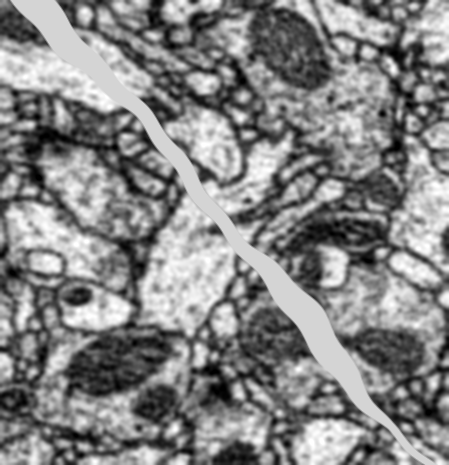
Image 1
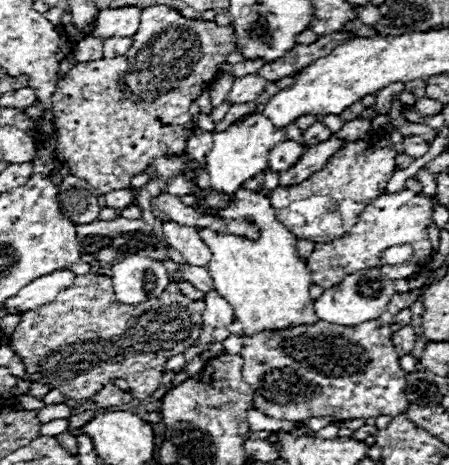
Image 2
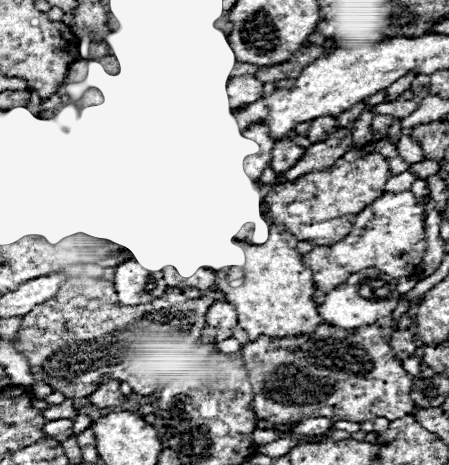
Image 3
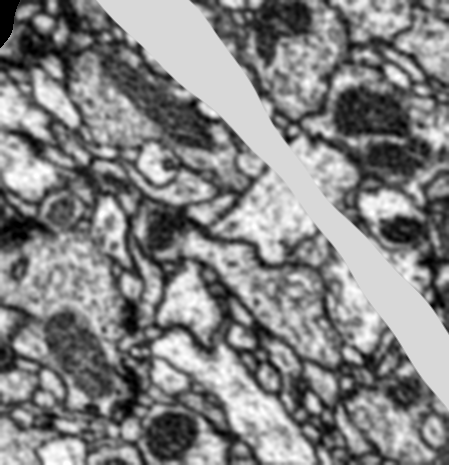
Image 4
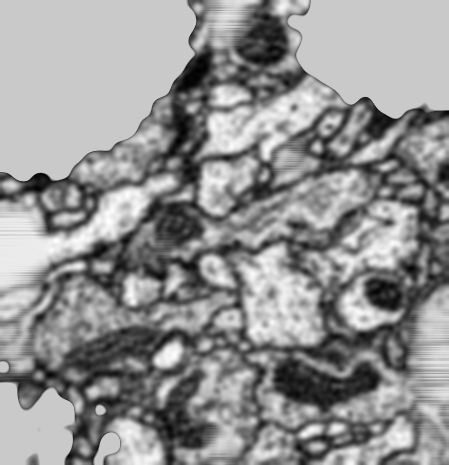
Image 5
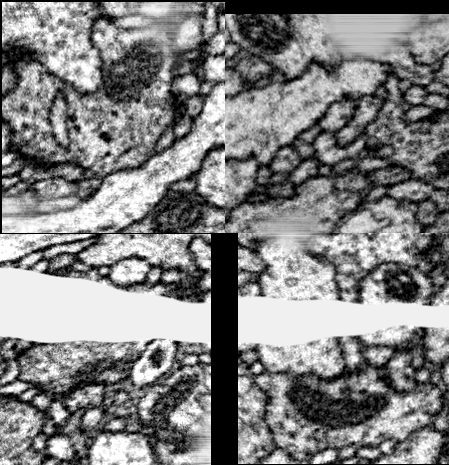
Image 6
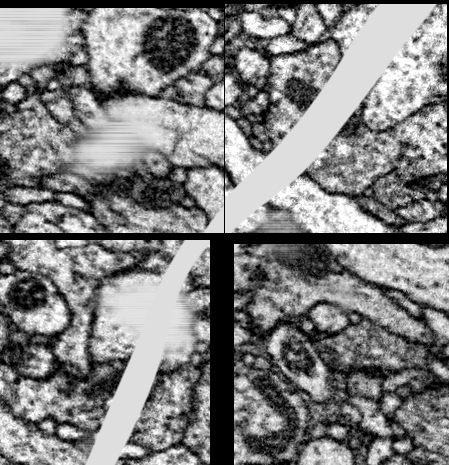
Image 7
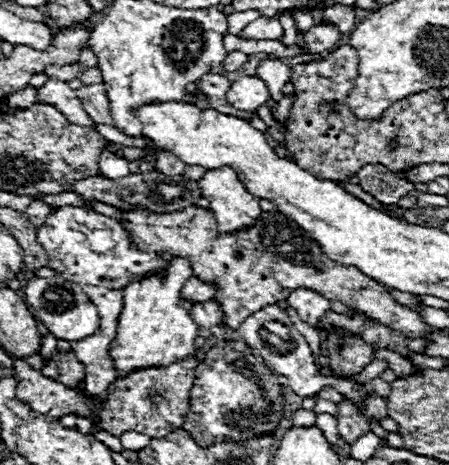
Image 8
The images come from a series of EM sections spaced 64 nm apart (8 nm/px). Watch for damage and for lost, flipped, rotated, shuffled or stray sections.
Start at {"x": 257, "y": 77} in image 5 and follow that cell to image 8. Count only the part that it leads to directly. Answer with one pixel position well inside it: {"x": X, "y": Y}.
{"x": 215, "y": 86}

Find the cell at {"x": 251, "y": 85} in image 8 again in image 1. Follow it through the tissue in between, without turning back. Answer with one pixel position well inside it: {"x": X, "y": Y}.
{"x": 205, "y": 84}

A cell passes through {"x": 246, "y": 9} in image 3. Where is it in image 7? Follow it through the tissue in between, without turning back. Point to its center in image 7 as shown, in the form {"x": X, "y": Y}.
{"x": 130, "y": 45}

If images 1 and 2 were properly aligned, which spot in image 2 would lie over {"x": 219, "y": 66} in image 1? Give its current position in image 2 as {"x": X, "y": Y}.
{"x": 234, "y": 71}

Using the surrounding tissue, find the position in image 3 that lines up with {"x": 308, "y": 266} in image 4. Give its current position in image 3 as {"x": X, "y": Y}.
{"x": 319, "y": 247}

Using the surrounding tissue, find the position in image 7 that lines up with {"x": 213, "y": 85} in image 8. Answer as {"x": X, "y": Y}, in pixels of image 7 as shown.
{"x": 198, "y": 85}

